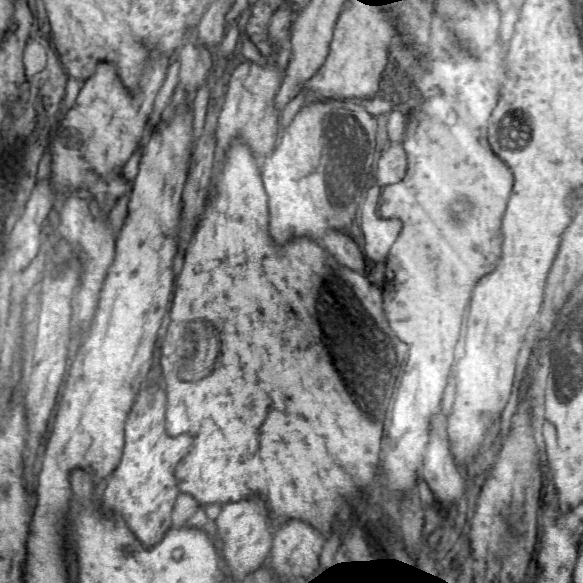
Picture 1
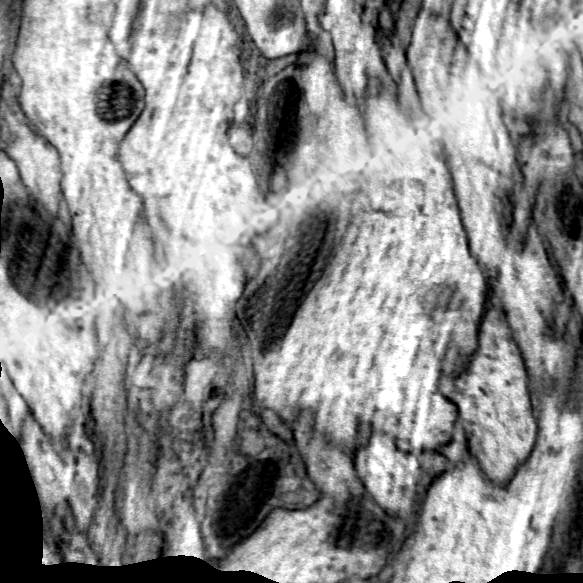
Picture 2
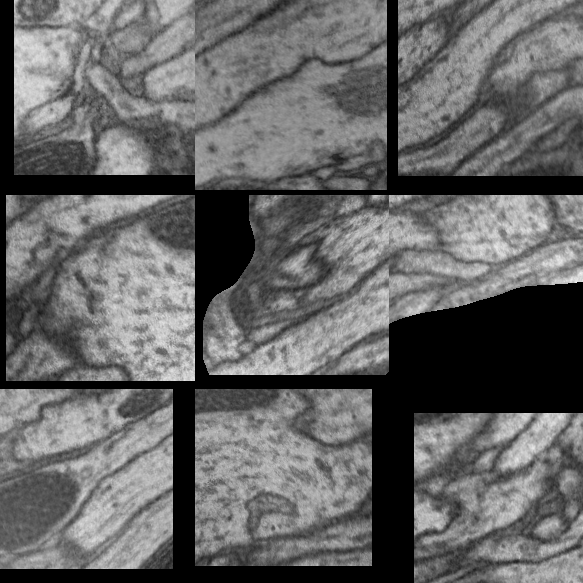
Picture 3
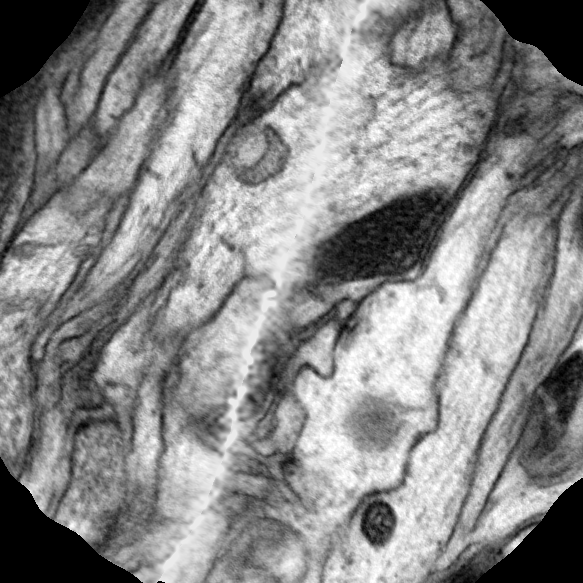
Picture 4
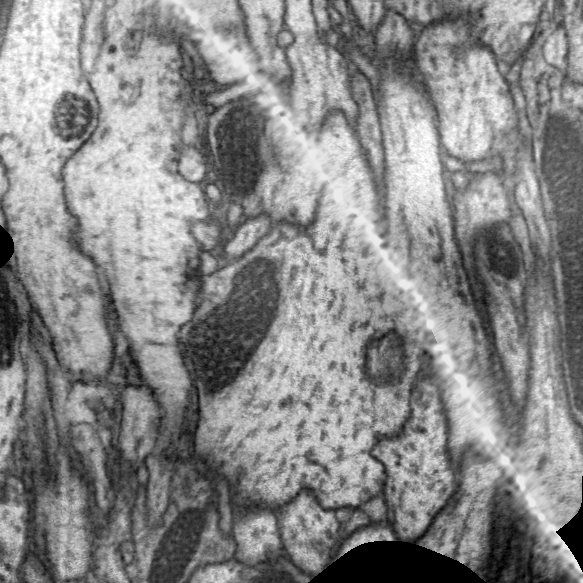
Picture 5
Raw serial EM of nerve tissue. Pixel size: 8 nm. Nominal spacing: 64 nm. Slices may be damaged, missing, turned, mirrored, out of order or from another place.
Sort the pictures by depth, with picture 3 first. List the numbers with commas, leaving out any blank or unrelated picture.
3, 4, 1, 5, 2

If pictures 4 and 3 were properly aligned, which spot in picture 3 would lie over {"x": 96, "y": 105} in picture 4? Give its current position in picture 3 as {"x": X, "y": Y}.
{"x": 561, "y": 92}

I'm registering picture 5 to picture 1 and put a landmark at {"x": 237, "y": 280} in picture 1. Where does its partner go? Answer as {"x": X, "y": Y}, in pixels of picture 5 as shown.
{"x": 348, "y": 281}

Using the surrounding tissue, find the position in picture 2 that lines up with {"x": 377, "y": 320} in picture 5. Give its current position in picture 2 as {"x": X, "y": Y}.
{"x": 434, "y": 266}

